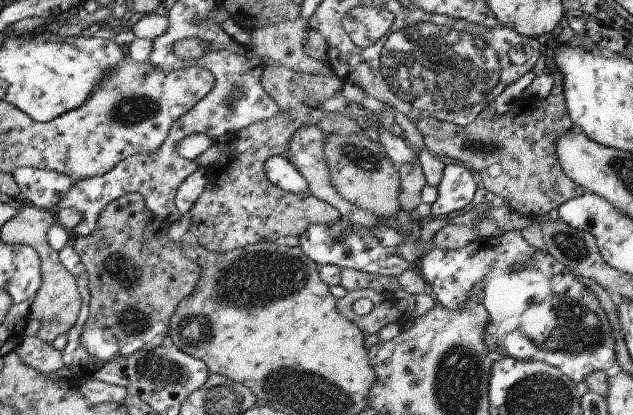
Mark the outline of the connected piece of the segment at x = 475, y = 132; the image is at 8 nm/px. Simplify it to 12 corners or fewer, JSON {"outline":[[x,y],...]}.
{"outline":[[563,75],[544,99],[485,107],[464,127],[428,117],[429,152],[481,174],[527,218],[587,193],[565,176]]}

